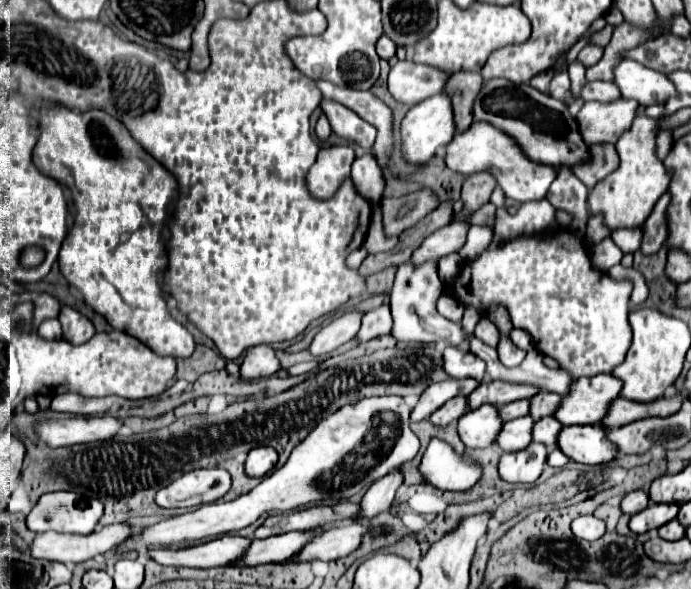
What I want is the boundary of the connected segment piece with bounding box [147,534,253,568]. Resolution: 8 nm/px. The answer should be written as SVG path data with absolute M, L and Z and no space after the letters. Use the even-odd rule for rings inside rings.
M225 534L221 538L215 538L211 542L191 546L185 550L171 550L171 548L153 548L149 550L149 558L157 560L165 566L189 566L189 568L217 568L217 566L229 566L237 562L245 548L249 548L253 540L243 536L231 536Z

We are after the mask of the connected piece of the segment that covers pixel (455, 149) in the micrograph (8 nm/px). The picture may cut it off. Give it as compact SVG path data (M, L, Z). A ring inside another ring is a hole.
M473 122L465 132L455 134L455 138L447 146L447 166L453 172L459 172L463 176L475 174L475 172L489 172L507 198L513 198L517 202L533 202L543 200L549 192L551 182L557 178L557 170L537 164L521 152L521 146L513 142L511 136L505 136L505 132L499 132L499 128L493 128L489 122Z

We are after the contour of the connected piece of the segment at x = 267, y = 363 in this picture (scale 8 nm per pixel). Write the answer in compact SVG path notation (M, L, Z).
M255 346L249 348L243 364L241 364L241 376L243 378L263 378L263 376L273 376L281 370L281 362L271 346Z

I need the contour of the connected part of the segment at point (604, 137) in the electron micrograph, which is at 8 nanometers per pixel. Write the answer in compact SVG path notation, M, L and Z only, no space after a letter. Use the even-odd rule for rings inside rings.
M617 98L611 104L585 102L577 114L581 136L587 144L617 142L619 136L629 130L639 102L629 98Z

